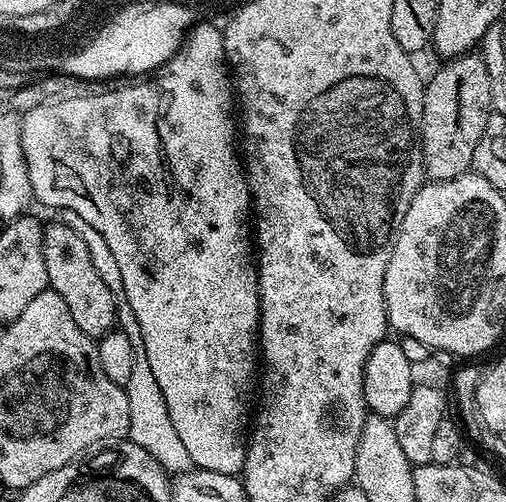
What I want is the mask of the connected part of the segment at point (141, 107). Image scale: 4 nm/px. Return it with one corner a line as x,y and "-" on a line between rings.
197,22
187,32
177,51
151,77
145,77
142,85
130,85
130,89
118,89
98,97
78,97
25,110
22,115
21,145
35,202
45,203
53,209
74,209
74,213
79,213
88,224
98,229
98,233
102,233
110,253
114,253
118,260
122,285
126,285
126,301
130,301
130,309
134,309
134,317
138,317
138,329
142,329
146,361
150,361
150,369
162,388
162,397
166,397
170,421
174,421
174,429
182,440
182,446
186,453
190,453
193,468
239,476
244,469
246,432
250,427
250,408
254,403
254,388
258,383
260,281
258,267
254,262
254,235
250,230
250,220
254,215
252,193
248,190
248,177
238,150
234,83
230,78
228,58
224,52
224,33
214,23

